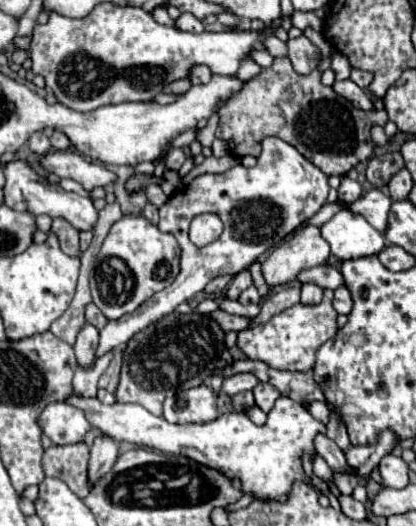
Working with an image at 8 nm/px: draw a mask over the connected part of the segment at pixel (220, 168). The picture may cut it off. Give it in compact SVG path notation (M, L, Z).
M231 154L221 158L207 157L201 165L196 166L189 172L187 178L184 178L184 182L188 185L194 178L206 173L224 173L227 169L234 167L239 162L239 157Z

